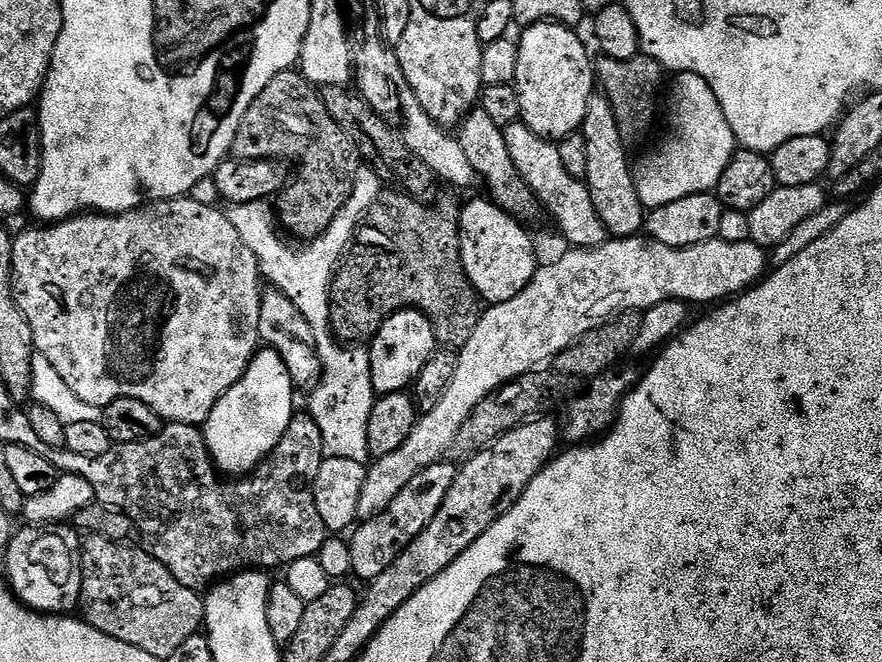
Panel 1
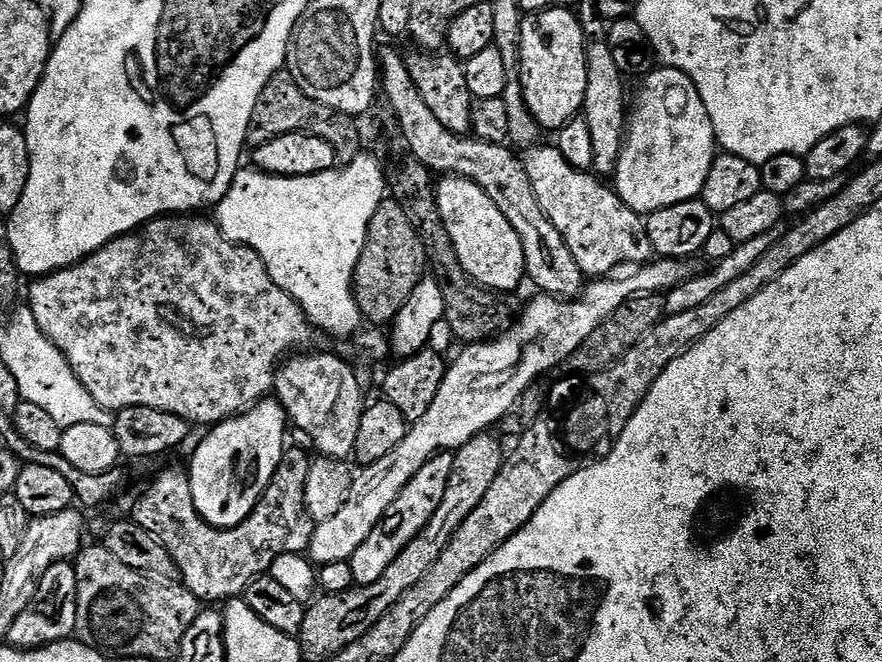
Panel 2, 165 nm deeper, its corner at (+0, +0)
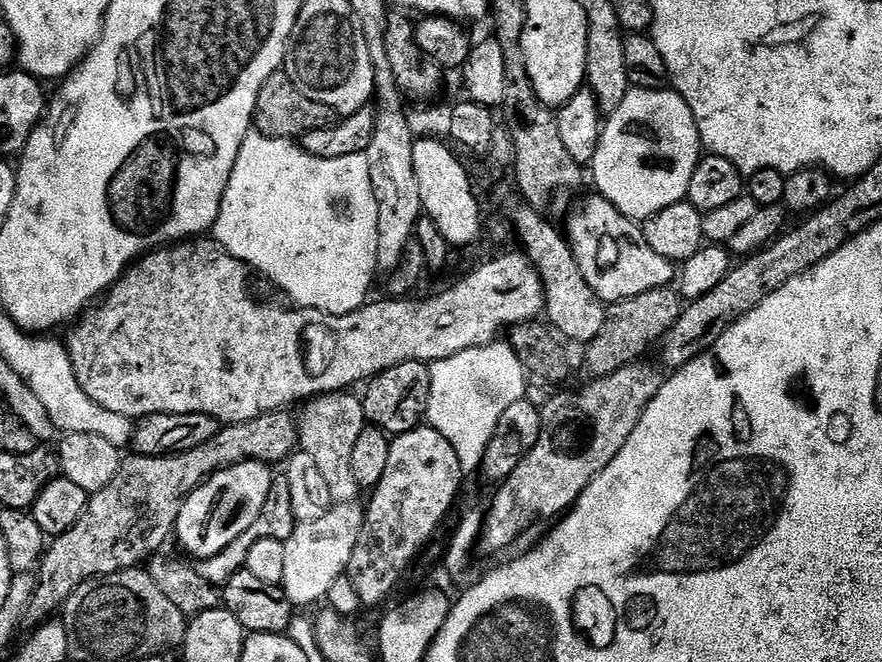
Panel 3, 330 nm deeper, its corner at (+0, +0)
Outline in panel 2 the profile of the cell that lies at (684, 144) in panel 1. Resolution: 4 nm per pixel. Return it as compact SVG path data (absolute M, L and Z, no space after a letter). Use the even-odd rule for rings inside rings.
M658 66L648 76L643 77L640 93L636 96L636 105L631 105L626 120L624 149L620 151L620 161L614 177L614 191L630 206L630 210L647 214L657 212L666 206L678 206L678 202L695 200L706 186L706 174L716 161L718 145L710 114L702 102L702 94L694 82L682 70Z

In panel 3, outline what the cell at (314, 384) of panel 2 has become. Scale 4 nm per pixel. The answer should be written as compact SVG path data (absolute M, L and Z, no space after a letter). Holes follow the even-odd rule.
M351 391L329 392L315 397L303 405L304 413L299 413L300 429L299 451L310 454L324 481L330 485L330 494L337 504L350 504L361 495L358 482L354 482L354 473L350 458L354 446L358 443L358 434L366 427L364 419L364 401L359 395L351 396Z

